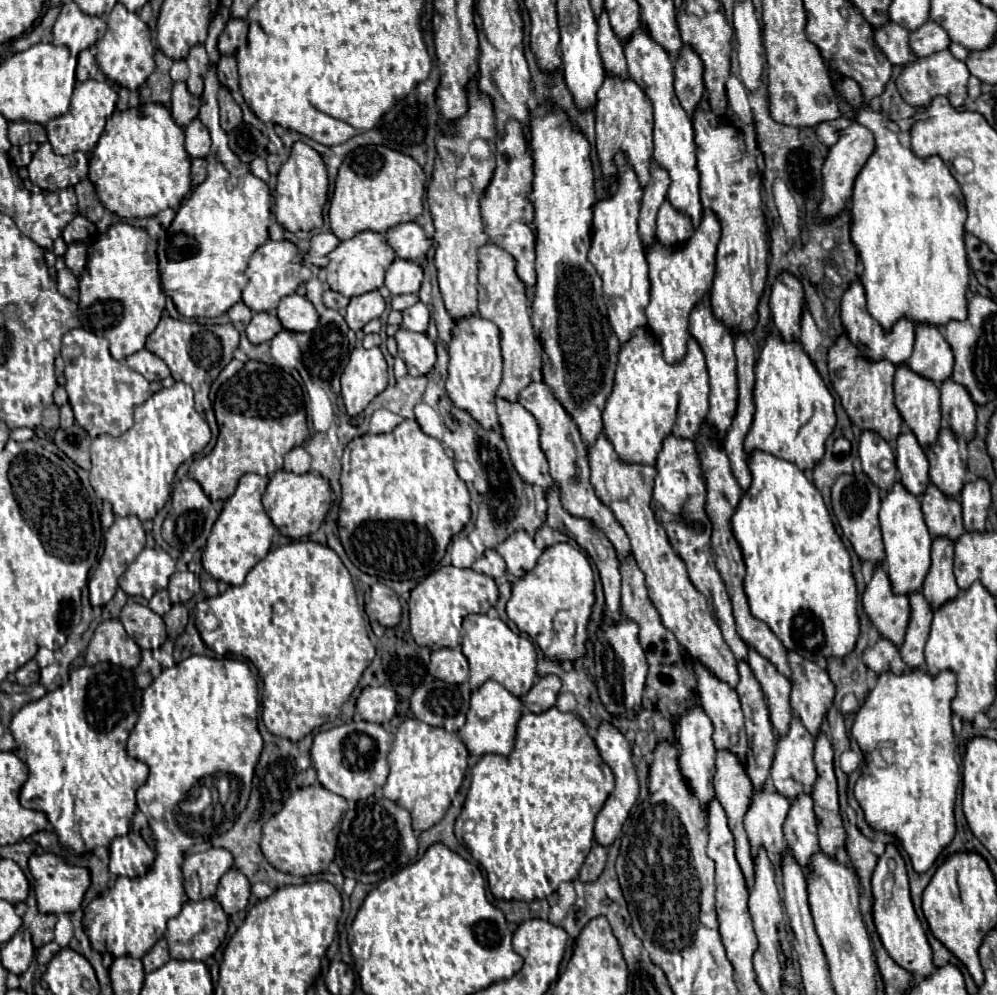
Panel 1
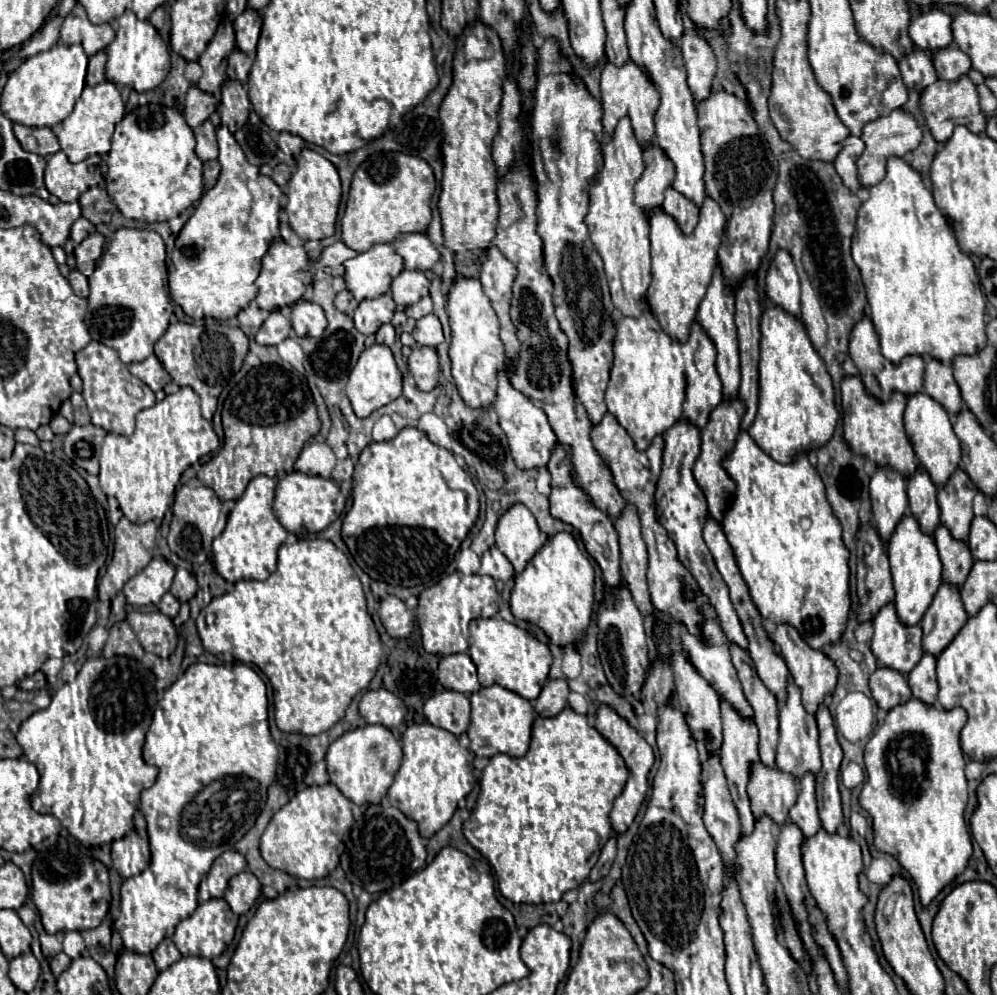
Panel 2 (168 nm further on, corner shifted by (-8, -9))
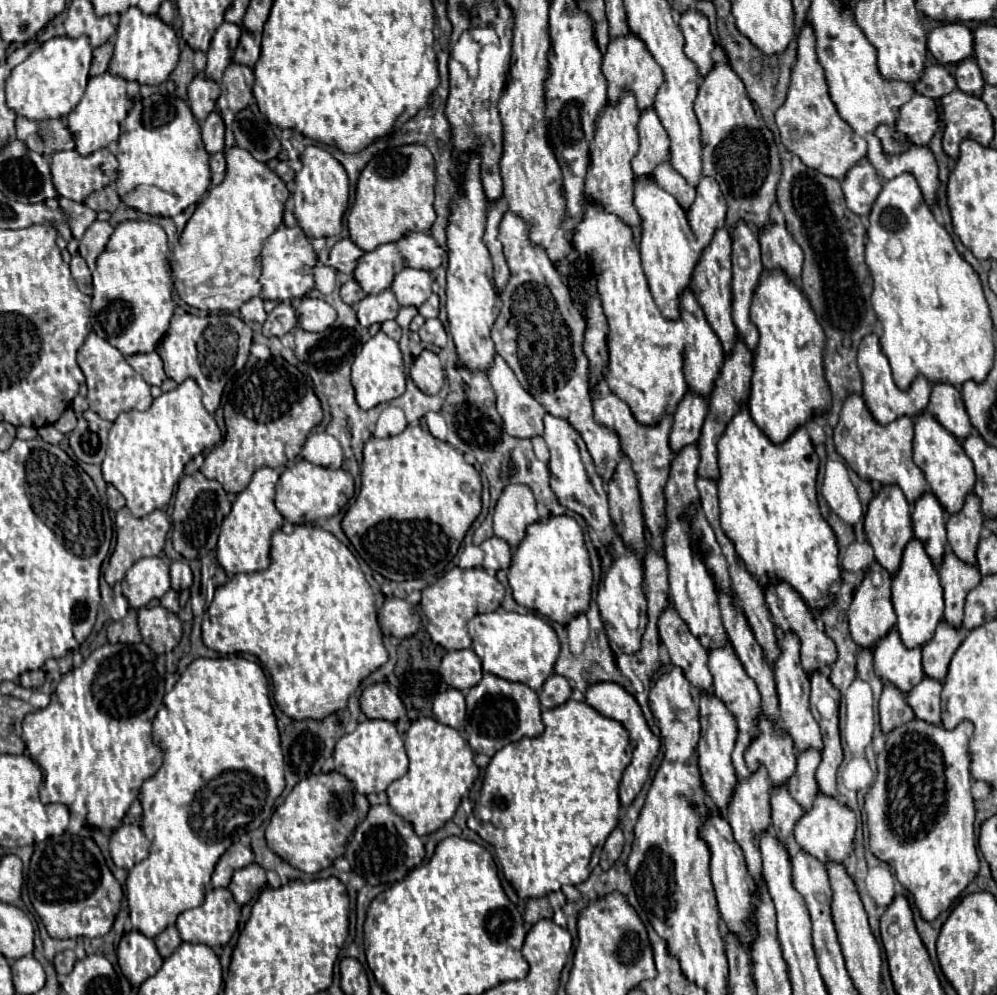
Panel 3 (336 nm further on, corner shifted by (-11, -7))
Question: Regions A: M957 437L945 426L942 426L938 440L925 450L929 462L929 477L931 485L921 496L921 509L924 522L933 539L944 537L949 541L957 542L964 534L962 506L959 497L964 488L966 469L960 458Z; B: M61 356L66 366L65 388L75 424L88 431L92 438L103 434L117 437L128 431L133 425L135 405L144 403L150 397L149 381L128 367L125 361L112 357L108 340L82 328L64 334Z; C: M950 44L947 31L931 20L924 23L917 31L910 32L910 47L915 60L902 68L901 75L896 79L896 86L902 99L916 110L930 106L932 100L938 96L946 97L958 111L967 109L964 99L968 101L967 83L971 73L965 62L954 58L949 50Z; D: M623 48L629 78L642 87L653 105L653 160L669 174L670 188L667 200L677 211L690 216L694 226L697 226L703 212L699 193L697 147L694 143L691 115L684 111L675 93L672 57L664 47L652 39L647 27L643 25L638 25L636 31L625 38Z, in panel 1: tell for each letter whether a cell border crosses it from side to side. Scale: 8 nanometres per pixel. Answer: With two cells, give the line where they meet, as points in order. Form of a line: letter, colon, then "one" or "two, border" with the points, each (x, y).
A: two, border (931, 485), (934, 484), (947, 496), (958, 500)
B: one
C: two, border (948, 49), (944, 48), (928, 56), (915, 58)
D: one

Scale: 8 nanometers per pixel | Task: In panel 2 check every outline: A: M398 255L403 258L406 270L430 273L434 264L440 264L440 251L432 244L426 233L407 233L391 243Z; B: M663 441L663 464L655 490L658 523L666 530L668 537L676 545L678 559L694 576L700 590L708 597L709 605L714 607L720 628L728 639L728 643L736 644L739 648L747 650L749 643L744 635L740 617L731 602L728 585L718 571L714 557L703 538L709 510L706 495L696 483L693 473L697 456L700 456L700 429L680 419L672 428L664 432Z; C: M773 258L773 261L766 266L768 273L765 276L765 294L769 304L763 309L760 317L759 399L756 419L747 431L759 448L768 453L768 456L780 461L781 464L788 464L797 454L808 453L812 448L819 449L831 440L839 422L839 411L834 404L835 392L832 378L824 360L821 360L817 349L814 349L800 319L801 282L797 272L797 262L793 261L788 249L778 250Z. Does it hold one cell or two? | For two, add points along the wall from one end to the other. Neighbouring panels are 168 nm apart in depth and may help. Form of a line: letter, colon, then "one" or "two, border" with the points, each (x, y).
A: one
B: one
C: two, border (769, 304), (777, 304), (799, 317)

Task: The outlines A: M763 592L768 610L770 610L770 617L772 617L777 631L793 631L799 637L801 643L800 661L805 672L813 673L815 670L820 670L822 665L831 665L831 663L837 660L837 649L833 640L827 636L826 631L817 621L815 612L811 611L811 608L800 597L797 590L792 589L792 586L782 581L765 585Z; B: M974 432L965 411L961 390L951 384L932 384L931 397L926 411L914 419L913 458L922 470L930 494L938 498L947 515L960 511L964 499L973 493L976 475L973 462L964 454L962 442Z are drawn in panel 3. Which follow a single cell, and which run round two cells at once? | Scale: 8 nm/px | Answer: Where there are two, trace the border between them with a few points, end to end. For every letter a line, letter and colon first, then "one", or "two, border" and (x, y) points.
A: one
B: two, border (926, 411), (944, 427), (961, 442)

